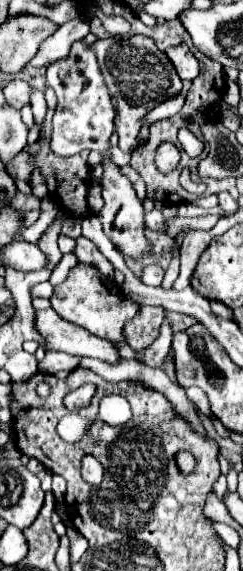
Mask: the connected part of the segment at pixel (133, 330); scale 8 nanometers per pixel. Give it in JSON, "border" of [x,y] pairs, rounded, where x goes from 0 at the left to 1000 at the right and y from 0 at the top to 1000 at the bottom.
{"border":[[[580,536],[580,546],[547,564],[531,564],[506,578],[523,601],[547,613],[588,613],[605,609],[638,592],[646,578],[671,567],[671,539],[638,536]]]}

